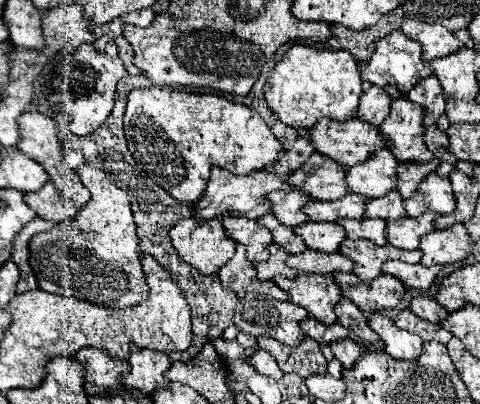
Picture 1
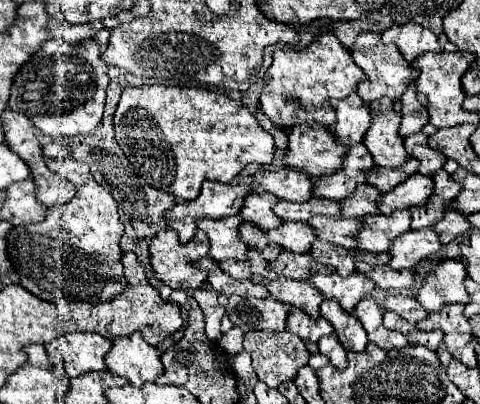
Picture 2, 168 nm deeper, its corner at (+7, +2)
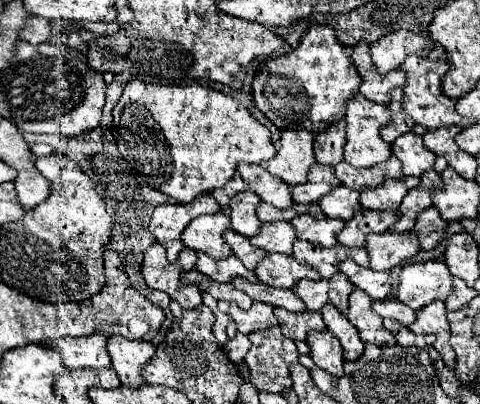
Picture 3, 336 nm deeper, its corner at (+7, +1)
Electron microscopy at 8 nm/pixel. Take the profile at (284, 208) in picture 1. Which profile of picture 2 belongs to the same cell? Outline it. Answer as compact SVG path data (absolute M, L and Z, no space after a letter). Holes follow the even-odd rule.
M255 190L245 198L245 208L241 208L241 216L247 222L253 222L265 230L277 228L281 218L275 216L273 206L279 202L277 196L271 196L267 190Z

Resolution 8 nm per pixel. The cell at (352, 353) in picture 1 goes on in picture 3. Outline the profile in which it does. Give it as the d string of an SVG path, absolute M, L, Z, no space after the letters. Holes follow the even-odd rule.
M329 329L309 331L305 343L309 345L309 357L317 367L325 369L331 375L343 373L343 349L339 339L329 333Z

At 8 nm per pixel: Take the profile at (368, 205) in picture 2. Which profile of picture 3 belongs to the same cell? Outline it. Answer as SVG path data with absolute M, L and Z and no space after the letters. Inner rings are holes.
M339 185L337 189L333 189L325 197L321 197L319 207L327 217L337 217L337 219L349 221L359 207L359 193L349 187Z

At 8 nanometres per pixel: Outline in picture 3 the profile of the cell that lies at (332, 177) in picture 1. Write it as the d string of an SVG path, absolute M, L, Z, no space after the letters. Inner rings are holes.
M241 163L241 165L237 165L237 171L239 171L241 179L245 181L245 185L249 187L249 191L253 191L261 201L265 201L273 207L279 207L279 209L285 209L293 203L289 197L291 187L283 185L279 177L273 177L261 165Z

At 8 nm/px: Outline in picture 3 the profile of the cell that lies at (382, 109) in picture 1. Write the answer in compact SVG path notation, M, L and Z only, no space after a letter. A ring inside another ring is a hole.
M337 123L313 137L313 147L321 149L313 151L313 155L321 165L337 165L339 161L343 161L343 145L345 145L345 125L341 127Z

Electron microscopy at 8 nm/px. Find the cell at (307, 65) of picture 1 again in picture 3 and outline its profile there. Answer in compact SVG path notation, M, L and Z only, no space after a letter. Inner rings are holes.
M313 23L293 51L263 61L253 79L253 101L279 129L309 129L311 133L319 133L345 117L347 103L359 91L359 85L361 77L333 29Z

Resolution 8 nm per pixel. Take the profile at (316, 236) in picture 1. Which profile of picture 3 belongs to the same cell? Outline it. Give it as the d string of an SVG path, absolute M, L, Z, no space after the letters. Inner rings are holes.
M273 221L265 223L257 235L253 235L249 241L251 245L267 251L267 253L291 253L291 245L297 239L293 233L293 225L287 221Z

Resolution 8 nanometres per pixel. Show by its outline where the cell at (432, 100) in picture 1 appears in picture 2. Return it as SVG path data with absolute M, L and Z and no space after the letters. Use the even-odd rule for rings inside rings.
M409 84L405 94L401 96L403 104L403 122L401 122L401 136L417 134L423 130L423 126L429 122L427 108L417 100L417 86Z

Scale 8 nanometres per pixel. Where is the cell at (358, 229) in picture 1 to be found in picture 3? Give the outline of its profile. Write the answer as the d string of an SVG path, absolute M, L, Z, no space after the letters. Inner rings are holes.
M301 215L291 219L291 225L297 231L297 239L307 239L321 247L337 245L337 231L343 229L345 221L341 219L315 219L311 215Z

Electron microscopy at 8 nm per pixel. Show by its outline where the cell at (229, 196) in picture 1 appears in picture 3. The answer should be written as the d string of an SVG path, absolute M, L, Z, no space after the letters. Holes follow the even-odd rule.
M211 195L197 197L197 201L191 201L191 203L159 205L153 211L149 233L157 243L165 247L167 259L173 263L179 251L183 249L181 233L191 223L191 219L205 215L205 213L215 213L215 211L219 211L219 205Z

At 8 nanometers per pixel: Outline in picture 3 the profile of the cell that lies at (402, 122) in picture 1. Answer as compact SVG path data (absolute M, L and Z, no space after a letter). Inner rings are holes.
M357 93L347 105L347 143L343 159L353 167L373 167L391 155L391 145L379 135L379 129L389 123L389 105L369 103L369 99Z

